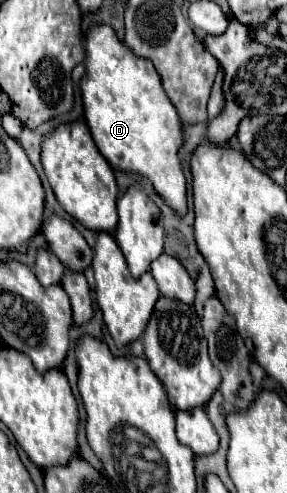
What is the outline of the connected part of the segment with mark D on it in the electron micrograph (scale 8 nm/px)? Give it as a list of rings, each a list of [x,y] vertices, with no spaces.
[[[92,25],[86,35],[86,75],[82,77],[82,97],[84,97],[84,117],[88,121],[90,133],[106,157],[106,161],[126,173],[136,173],[146,177],[154,191],[164,199],[164,203],[174,209],[178,215],[186,215],[186,177],[182,171],[182,163],[178,157],[178,149],[182,145],[182,123],[176,115],[176,107],[162,89],[160,75],[152,67],[152,61],[140,59],[132,55],[132,51],[116,37],[114,29],[108,25]]]

